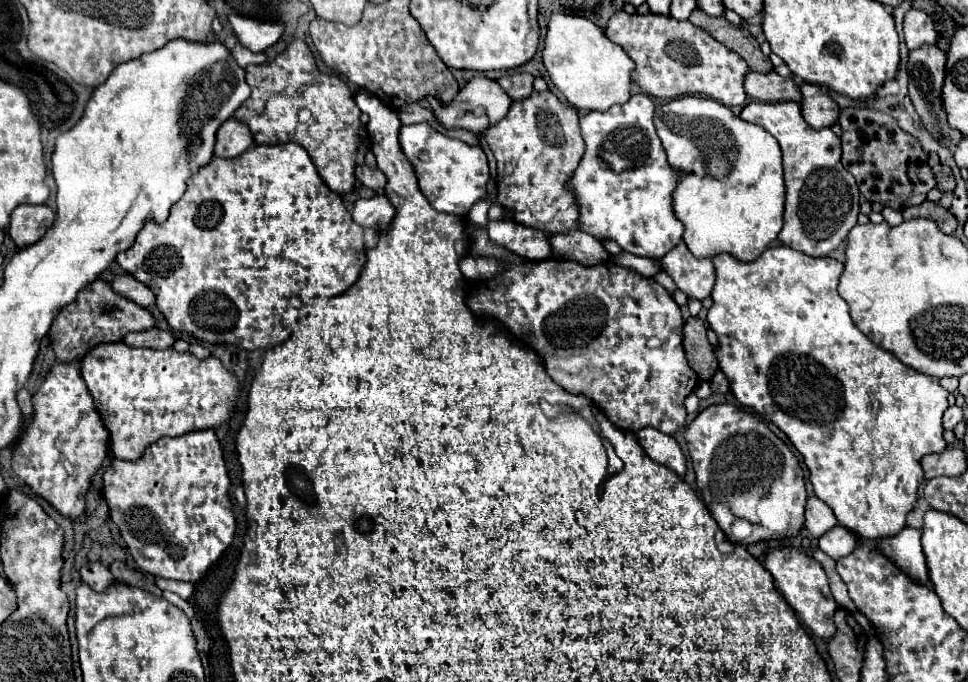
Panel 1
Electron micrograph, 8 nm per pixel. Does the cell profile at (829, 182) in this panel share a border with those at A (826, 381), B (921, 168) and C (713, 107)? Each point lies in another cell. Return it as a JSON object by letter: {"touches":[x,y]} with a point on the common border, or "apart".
{"A":{"touches":[804,253]},"B":{"touches":[847,169]},"C":{"touches":[781,164]}}

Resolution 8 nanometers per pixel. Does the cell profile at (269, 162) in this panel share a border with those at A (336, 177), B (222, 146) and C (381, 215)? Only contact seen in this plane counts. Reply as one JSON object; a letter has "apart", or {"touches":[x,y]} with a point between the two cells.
{"A":{"touches":[309,157]},"B":{"touches":[235,156]},"C":{"touches":[356,222]}}

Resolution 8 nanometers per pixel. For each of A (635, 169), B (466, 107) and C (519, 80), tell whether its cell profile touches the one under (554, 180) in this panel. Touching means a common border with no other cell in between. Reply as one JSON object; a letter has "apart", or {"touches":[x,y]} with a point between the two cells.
{"A":{"touches":[575,170]},"B":{"touches":[499,120]},"C":{"touches":[524,97]}}

